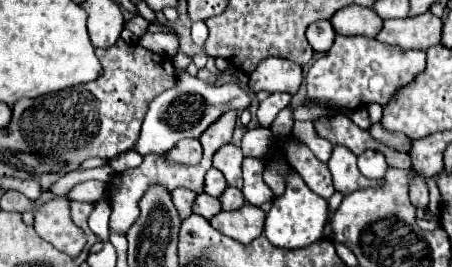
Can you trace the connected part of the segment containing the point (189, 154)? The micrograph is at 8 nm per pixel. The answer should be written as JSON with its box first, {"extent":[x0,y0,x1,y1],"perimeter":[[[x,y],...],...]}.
{"extent":[167,138,201,166],"perimeter":[[[186,138],[177,143],[177,145],[171,149],[171,152],[167,154],[167,158],[173,162],[173,164],[187,164],[187,166],[193,166],[201,160],[201,144],[198,139]]]}

